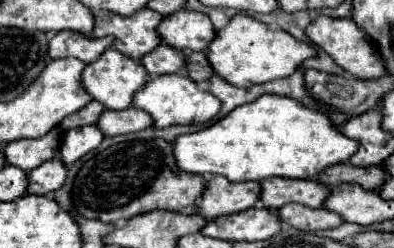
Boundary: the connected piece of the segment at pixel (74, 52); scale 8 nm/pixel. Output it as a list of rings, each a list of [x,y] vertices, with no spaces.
[[[57,32],[51,40],[49,40],[49,56],[51,58],[79,58],[81,62],[89,64],[93,60],[97,60],[97,56],[101,56],[103,50],[107,50],[113,44],[113,38],[97,38],[97,40],[89,40],[87,36],[81,36],[77,32]]]

